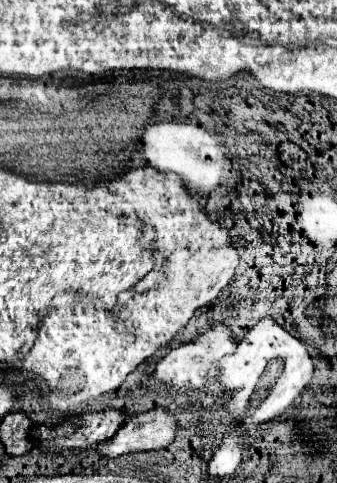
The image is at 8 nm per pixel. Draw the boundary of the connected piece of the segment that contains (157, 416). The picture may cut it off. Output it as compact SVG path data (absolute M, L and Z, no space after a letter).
M154 408L130 418L110 440L98 444L98 452L118 458L128 452L160 450L174 442L178 420L166 408Z

